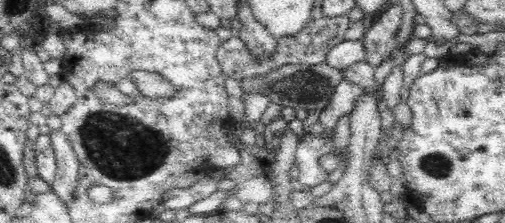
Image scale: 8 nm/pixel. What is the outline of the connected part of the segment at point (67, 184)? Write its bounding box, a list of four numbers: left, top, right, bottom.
[45,129,78,205]

